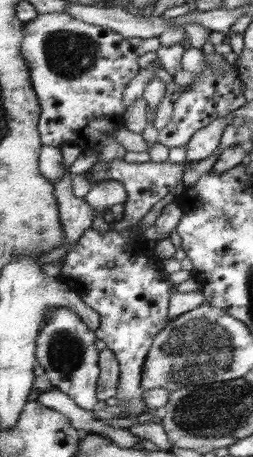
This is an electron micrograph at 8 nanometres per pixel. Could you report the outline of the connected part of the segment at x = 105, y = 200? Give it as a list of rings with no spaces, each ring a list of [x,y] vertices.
[[[108,181],[98,183],[91,187],[88,195],[83,198],[88,201],[90,208],[94,210],[92,227],[106,232],[110,224],[104,220],[104,214],[116,204],[125,204],[127,193],[120,183]]]

